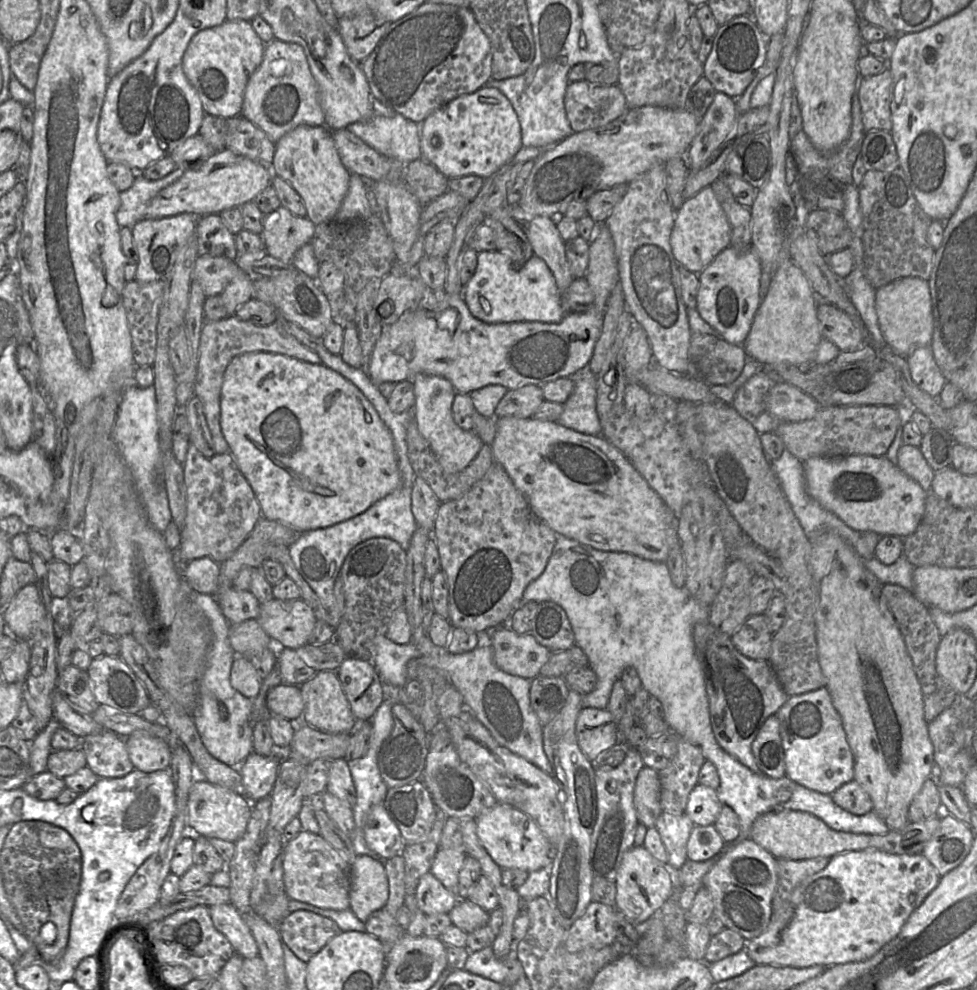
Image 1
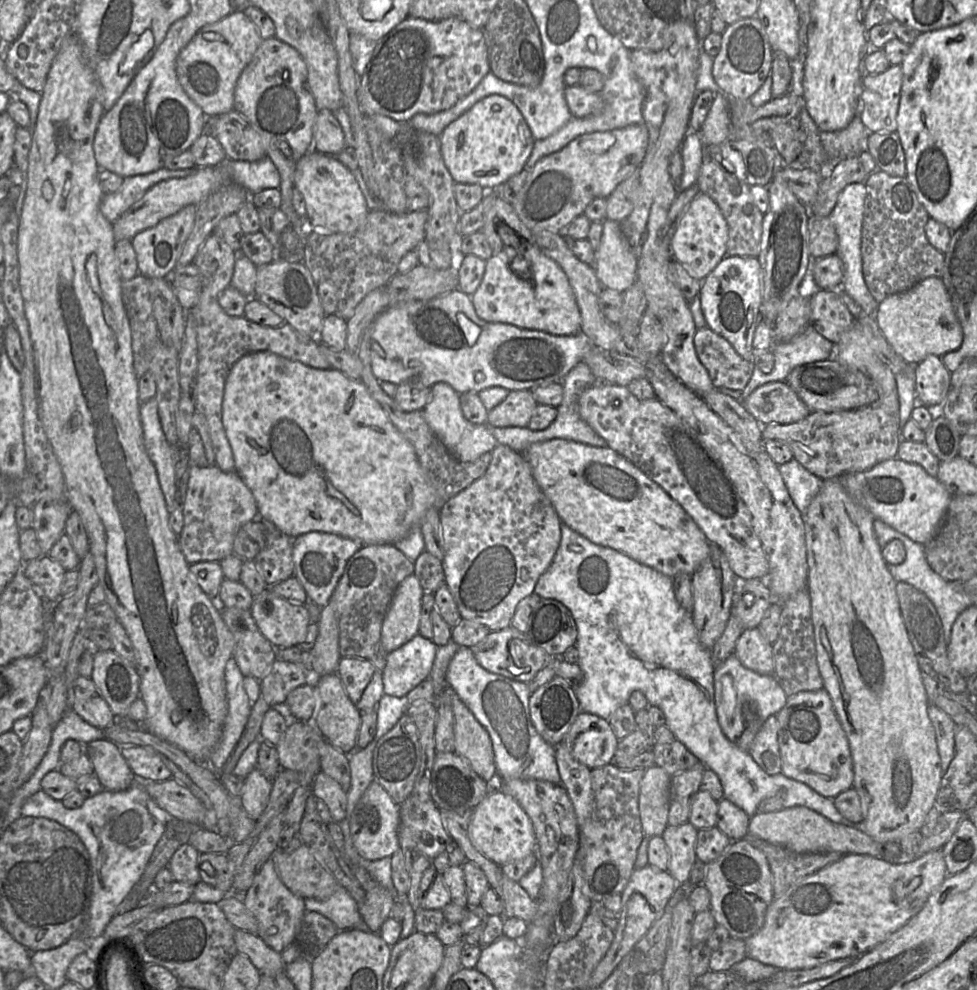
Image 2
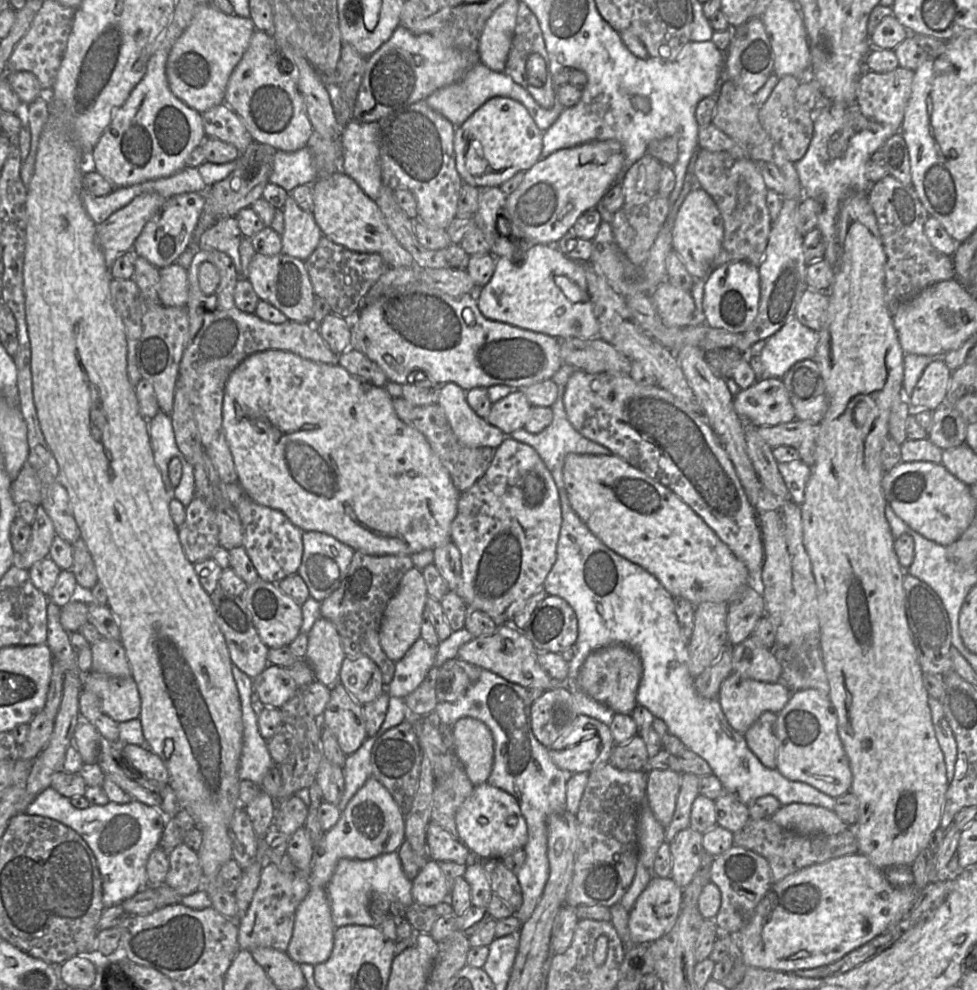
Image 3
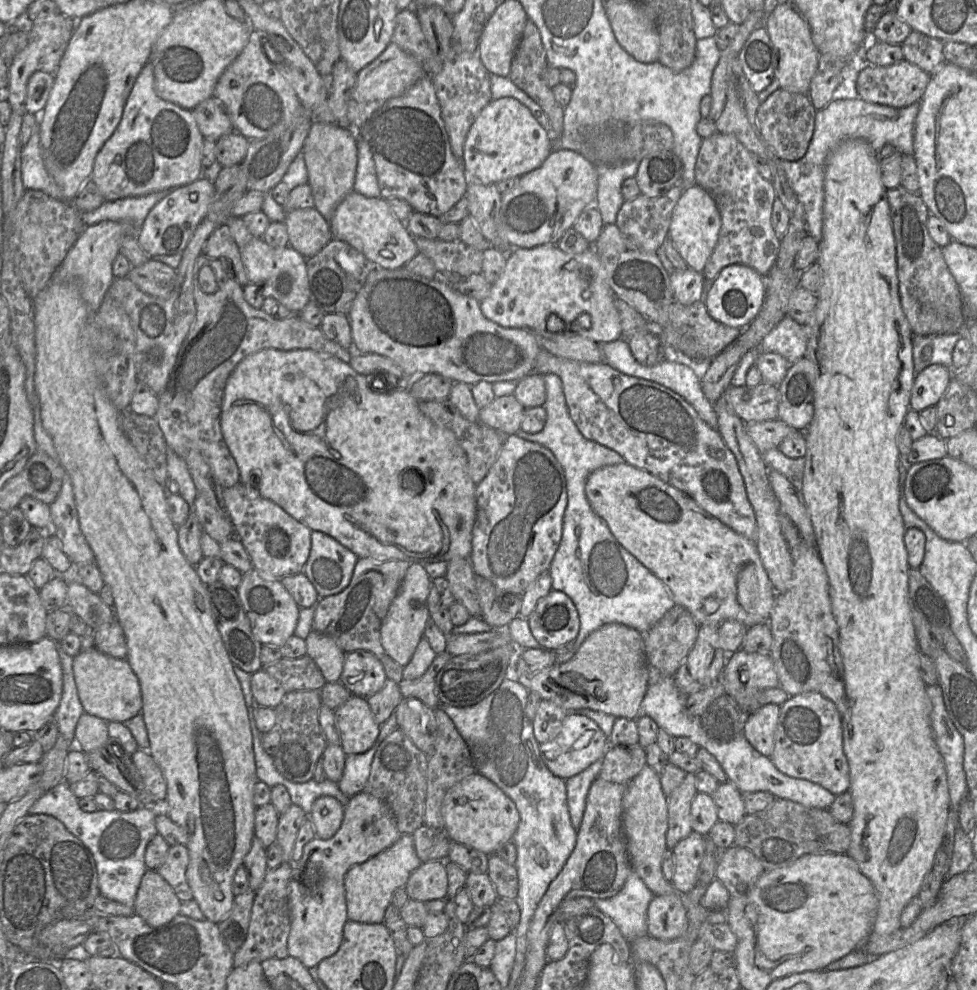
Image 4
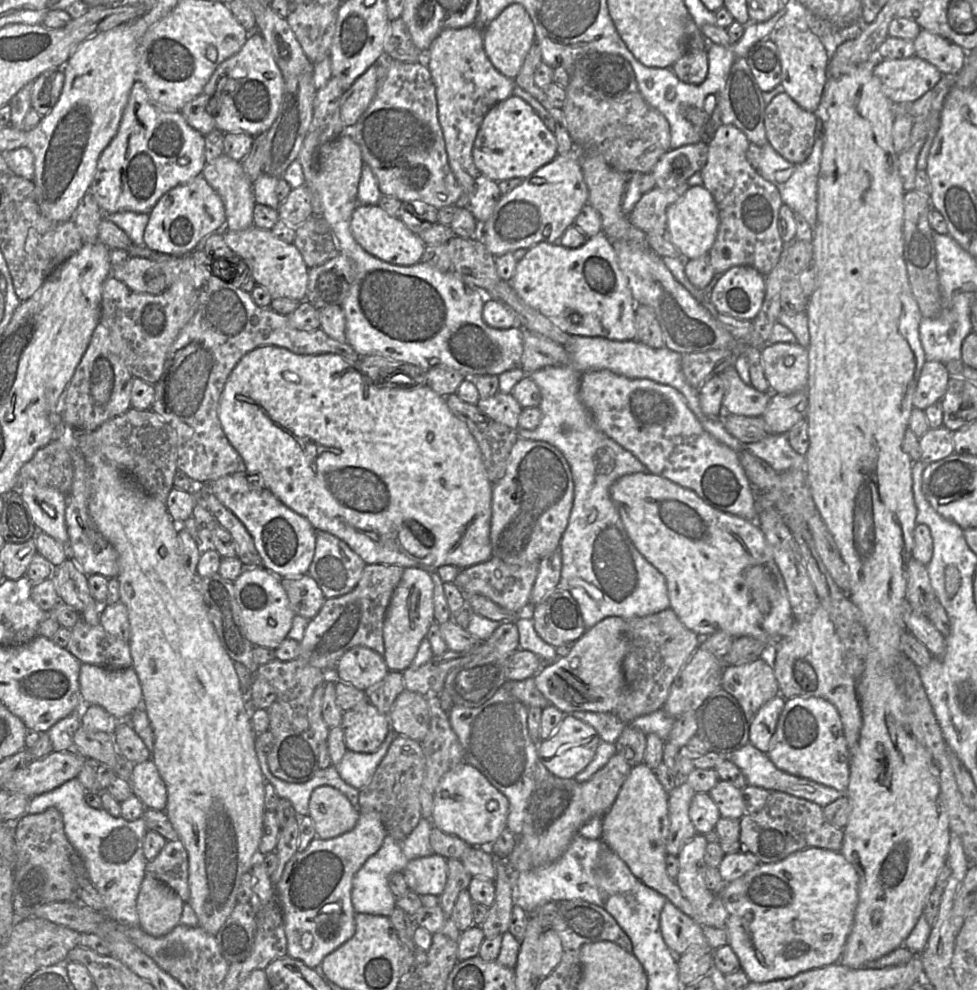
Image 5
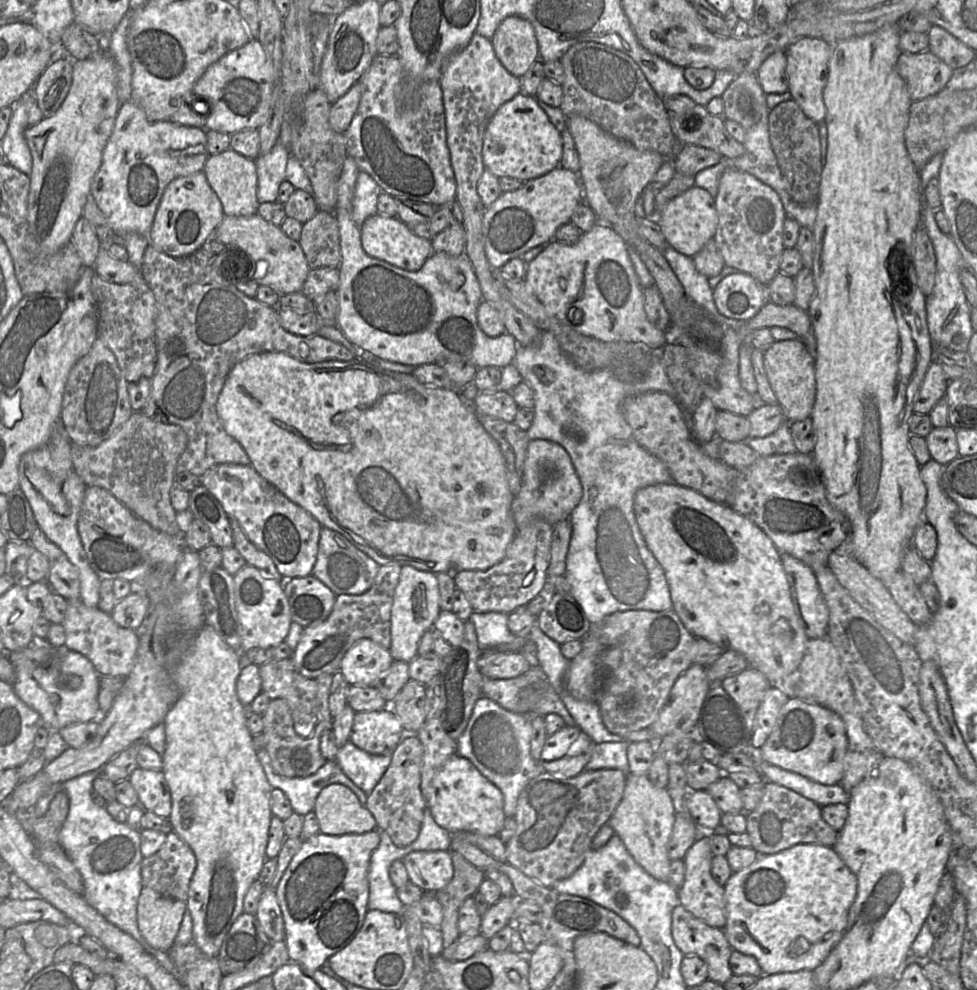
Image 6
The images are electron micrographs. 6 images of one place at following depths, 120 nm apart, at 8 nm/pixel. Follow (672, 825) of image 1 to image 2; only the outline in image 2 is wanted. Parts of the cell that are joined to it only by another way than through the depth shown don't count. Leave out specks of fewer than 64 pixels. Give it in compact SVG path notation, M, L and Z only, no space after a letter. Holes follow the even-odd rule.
M688 821L678 826L667 826L662 838L669 852L667 871L678 884L689 881L697 860L695 846L698 830Z

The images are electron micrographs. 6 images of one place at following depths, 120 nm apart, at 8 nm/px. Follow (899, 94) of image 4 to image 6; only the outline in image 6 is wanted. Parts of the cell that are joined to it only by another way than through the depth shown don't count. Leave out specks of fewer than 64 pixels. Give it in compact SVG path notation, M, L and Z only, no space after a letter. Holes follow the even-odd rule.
M929 50L916 54L901 53L896 70L905 81L912 102L943 90L954 72Z

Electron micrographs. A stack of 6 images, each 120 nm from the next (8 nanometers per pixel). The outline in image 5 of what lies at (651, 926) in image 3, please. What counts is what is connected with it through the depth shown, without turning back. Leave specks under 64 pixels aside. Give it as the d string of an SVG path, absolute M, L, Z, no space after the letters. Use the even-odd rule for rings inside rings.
M669 901L661 911L660 930L666 945L676 956L692 948L709 948L702 926Z

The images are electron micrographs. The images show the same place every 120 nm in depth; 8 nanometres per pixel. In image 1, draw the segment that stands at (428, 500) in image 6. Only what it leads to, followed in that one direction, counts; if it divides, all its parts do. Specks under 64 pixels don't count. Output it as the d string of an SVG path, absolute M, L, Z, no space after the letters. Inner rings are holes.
M247 352L234 357L225 371L222 385L221 430L239 470L260 504L262 517L280 522L300 533L327 528L358 516L392 493L400 483L393 437L389 429L374 406L352 382L322 363L313 364L273 352Z

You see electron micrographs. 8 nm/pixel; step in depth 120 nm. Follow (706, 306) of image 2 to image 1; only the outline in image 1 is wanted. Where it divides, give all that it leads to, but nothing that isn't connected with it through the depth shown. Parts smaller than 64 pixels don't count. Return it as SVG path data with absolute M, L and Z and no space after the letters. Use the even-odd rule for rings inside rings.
M729 246L721 251L698 276L700 284L696 309L699 315L720 333L722 339L730 344L741 346L749 334L760 305L761 261L757 252L752 246L745 252L738 252Z

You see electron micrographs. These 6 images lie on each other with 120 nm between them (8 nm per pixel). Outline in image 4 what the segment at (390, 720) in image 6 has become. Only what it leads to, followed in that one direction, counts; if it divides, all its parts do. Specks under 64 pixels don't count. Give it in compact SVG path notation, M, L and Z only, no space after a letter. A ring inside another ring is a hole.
M352 695L342 706L334 710L340 736L340 745L348 755L368 751L380 731L369 707L367 698Z

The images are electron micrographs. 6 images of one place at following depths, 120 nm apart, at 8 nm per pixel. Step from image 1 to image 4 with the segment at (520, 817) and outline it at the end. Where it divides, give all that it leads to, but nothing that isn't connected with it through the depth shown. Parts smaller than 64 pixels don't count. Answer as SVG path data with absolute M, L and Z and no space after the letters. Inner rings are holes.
M478 772L462 779L446 793L442 803L444 831L451 841L492 855L512 840L520 821L514 802L492 781Z

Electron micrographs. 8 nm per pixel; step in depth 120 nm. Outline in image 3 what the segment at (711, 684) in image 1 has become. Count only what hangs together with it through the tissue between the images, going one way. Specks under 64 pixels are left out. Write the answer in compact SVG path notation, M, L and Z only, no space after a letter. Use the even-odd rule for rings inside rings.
M733 672L721 684L717 698L730 726L744 735L764 712L778 714L788 703L791 693L781 681L764 683L743 678Z

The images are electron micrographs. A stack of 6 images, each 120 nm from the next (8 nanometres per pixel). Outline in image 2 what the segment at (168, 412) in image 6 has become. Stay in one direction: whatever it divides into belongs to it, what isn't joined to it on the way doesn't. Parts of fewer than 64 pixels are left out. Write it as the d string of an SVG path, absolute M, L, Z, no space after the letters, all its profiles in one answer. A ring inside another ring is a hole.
M212 233L208 236L192 261L203 275L203 287L197 305L188 311L195 321L198 343L195 410L203 416L208 428L215 455L215 465L224 472L235 471L232 449L222 424L224 389L231 367L241 357L252 352L270 351L310 367L331 368L331 364L320 352L320 342L316 336L301 334L285 322L278 327L262 326L244 316L230 316L222 309L218 296L230 286L237 253L239 252L234 251L217 234ZM212 260L218 262L216 271L210 269Z

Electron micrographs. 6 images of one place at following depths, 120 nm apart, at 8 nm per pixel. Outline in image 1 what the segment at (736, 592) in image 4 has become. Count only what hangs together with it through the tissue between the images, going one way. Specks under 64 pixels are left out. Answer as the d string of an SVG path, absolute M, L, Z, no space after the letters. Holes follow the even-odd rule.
M504 416L496 418L496 434L490 447L493 453L494 462L502 466L507 472L515 487L527 499L533 513L548 525L558 536L562 535L600 551L624 552L650 561L666 561L669 554L670 529L677 530L677 515L669 509L661 497L648 485L646 480L635 469L631 461L602 435L594 436L579 433L560 425L558 422L542 421L534 417L516 418Z

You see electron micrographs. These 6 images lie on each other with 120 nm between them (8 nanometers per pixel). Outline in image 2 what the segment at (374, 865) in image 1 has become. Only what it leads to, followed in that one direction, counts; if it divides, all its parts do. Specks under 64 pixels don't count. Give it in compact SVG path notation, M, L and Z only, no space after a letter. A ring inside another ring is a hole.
M379 884L366 892L364 902L358 904L358 909L370 930L379 933L383 923L390 917L393 904L392 894Z

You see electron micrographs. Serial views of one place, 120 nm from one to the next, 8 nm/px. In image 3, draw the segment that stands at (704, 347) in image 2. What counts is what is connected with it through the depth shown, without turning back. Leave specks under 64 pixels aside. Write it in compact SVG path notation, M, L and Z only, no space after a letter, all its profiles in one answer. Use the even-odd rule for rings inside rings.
M735 349L704 352L705 360L715 374L725 380L733 379L742 390L745 390L756 382L756 375L742 354Z

